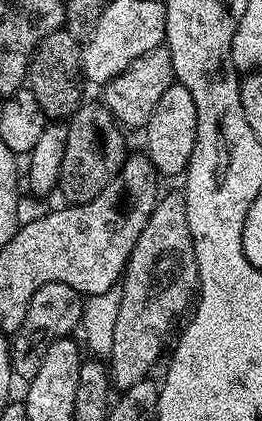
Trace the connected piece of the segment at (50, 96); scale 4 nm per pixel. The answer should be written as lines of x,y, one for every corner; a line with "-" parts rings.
65,29
49,33
37,44
27,67
26,86
37,97
37,102
46,113
48,120
67,121
84,102
83,52
80,40
74,39

